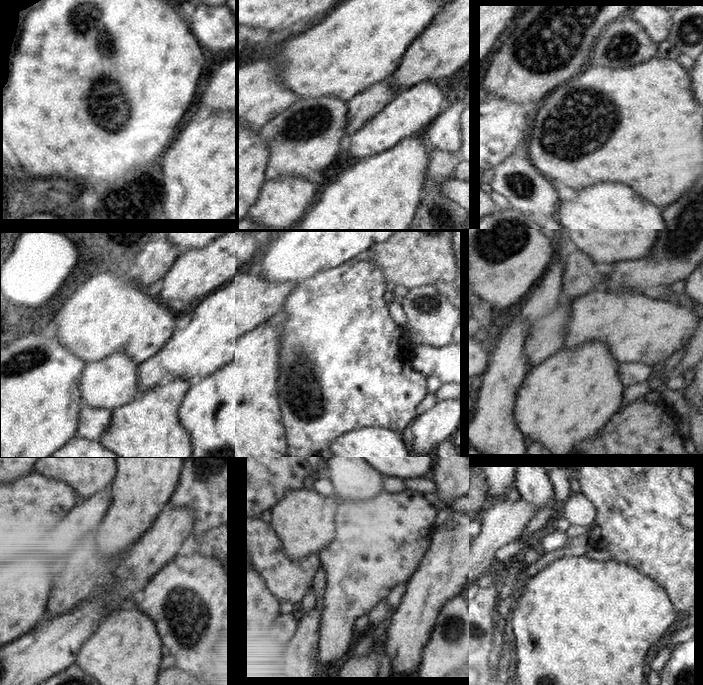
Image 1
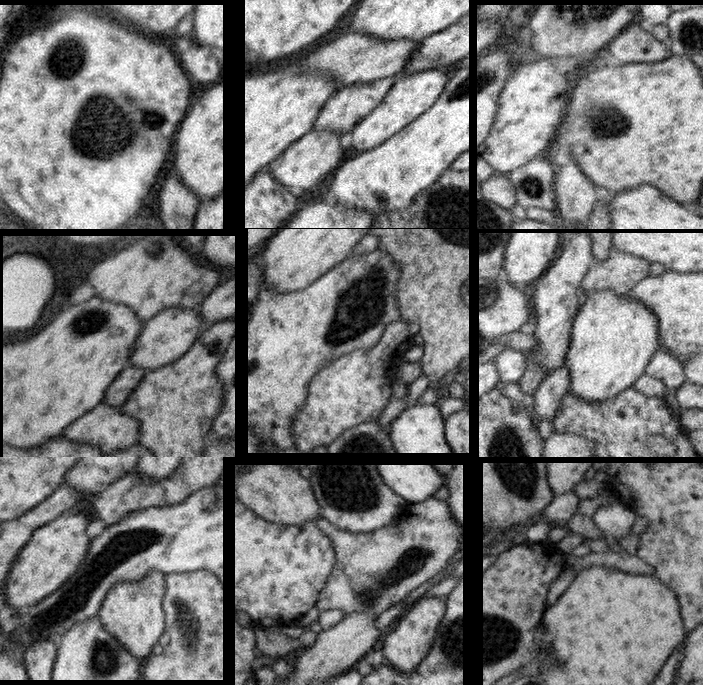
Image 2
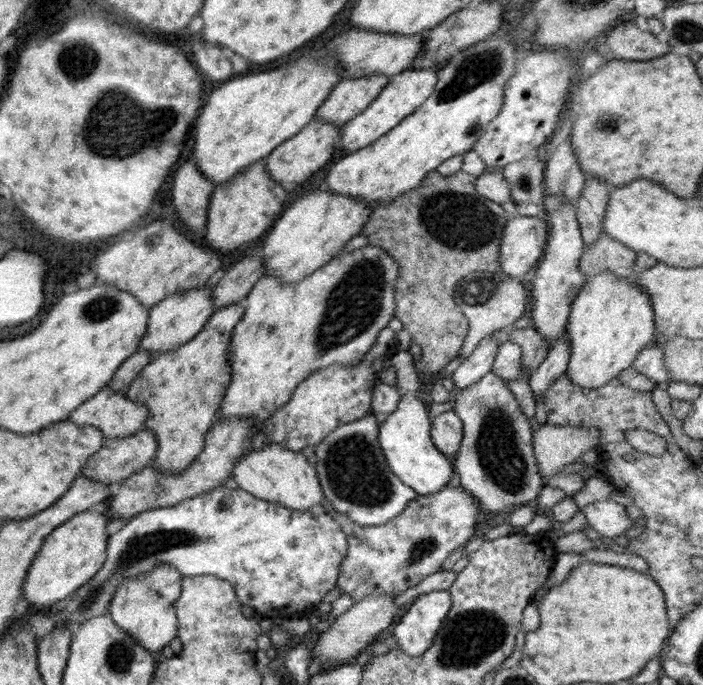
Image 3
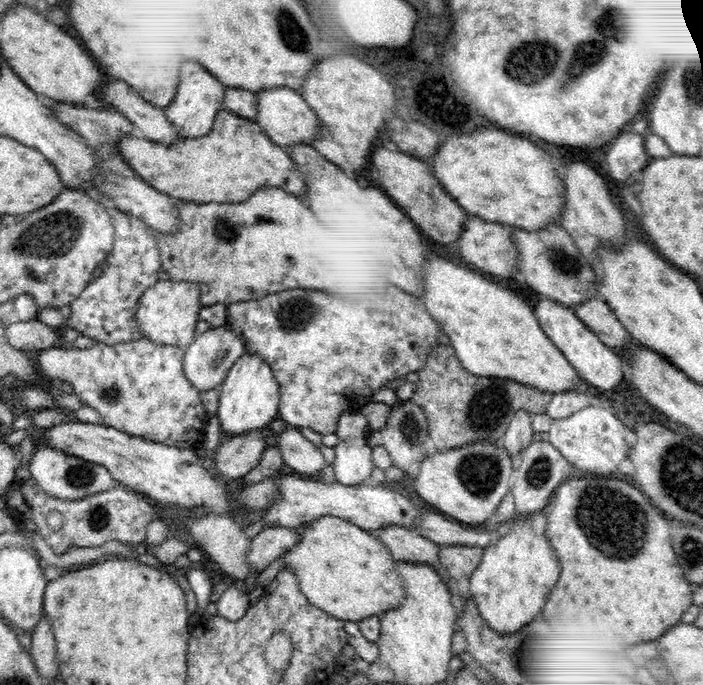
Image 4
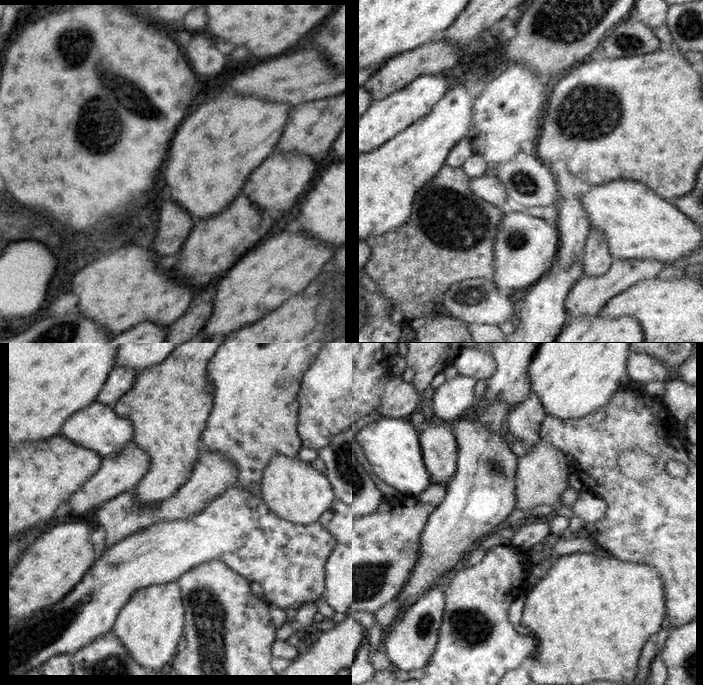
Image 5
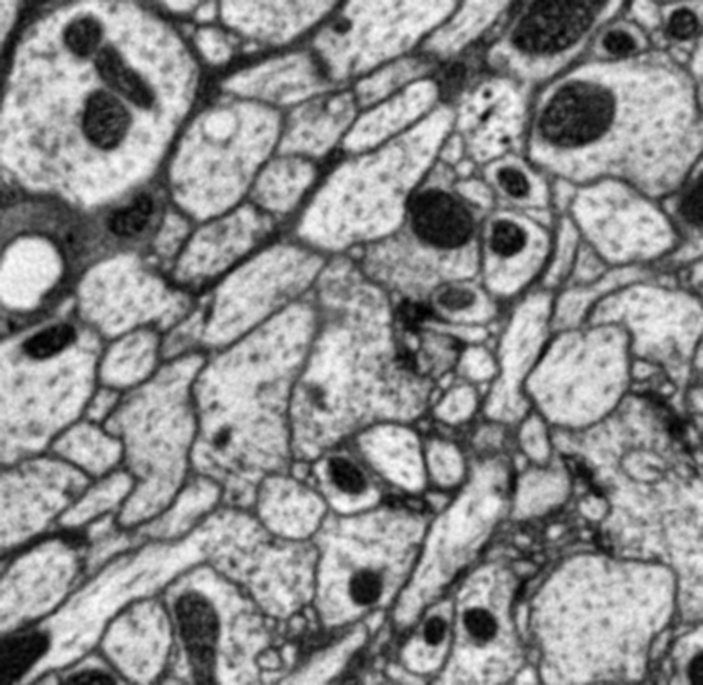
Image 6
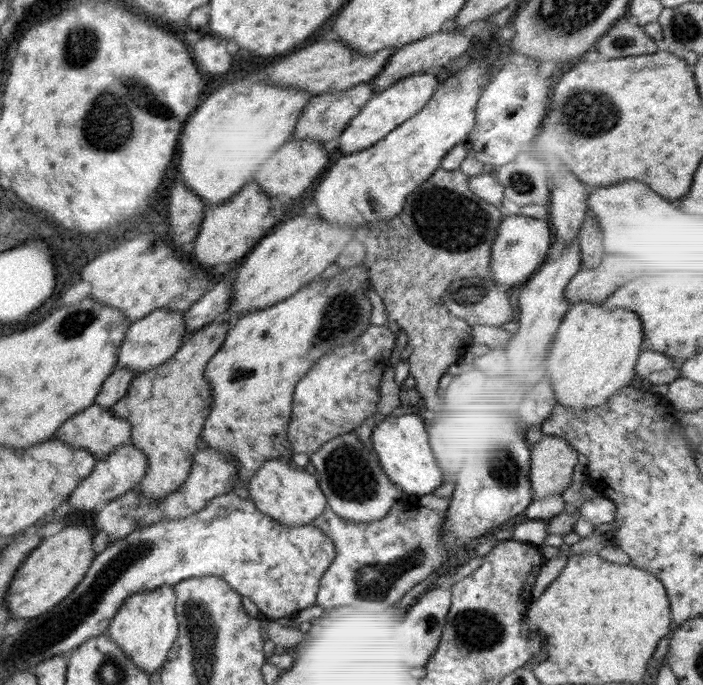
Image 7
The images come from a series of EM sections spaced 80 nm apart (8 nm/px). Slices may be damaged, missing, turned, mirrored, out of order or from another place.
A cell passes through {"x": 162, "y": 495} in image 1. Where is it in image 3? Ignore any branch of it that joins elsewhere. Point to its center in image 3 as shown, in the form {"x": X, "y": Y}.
{"x": 183, "y": 389}

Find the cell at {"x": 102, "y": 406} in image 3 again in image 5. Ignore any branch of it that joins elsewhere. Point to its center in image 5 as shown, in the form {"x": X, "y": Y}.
{"x": 98, "y": 428}

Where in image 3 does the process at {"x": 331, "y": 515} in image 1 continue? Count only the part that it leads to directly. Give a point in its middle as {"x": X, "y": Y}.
{"x": 284, "y": 477}

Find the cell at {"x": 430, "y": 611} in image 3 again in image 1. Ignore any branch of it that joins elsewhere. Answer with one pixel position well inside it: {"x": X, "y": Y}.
{"x": 451, "y": 648}

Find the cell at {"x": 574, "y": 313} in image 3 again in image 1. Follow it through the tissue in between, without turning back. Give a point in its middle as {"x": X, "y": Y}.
{"x": 575, "y": 395}

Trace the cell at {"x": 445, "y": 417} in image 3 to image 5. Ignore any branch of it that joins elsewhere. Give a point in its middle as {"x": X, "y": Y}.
{"x": 439, "y": 446}

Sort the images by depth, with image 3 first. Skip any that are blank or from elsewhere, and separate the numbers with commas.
3, 2, 7, 5, 6, 4, 1

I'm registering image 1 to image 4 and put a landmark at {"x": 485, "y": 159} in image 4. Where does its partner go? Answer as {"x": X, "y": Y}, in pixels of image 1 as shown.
{"x": 195, "y": 171}

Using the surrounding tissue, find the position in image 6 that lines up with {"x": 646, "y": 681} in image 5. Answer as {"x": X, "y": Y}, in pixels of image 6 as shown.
{"x": 653, "y": 682}

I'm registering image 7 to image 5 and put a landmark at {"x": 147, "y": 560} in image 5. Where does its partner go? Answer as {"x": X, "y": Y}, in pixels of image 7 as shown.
{"x": 139, "y": 570}

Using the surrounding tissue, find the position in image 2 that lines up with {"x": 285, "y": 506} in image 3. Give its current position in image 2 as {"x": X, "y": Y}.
{"x": 279, "y": 514}

